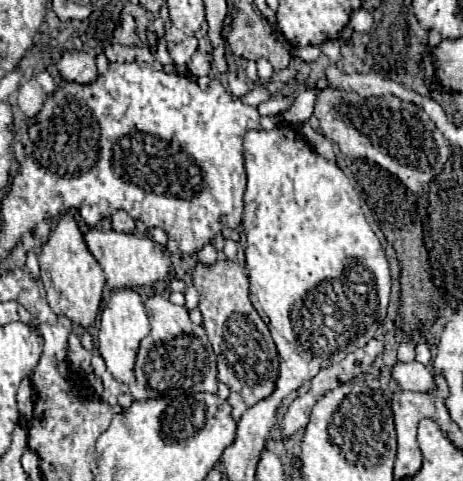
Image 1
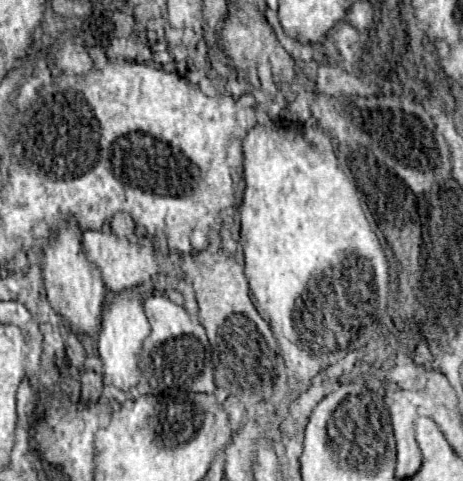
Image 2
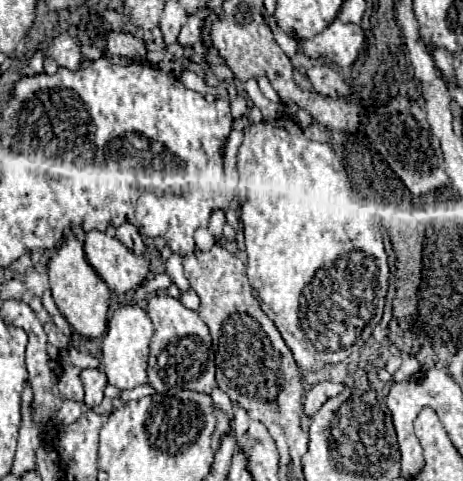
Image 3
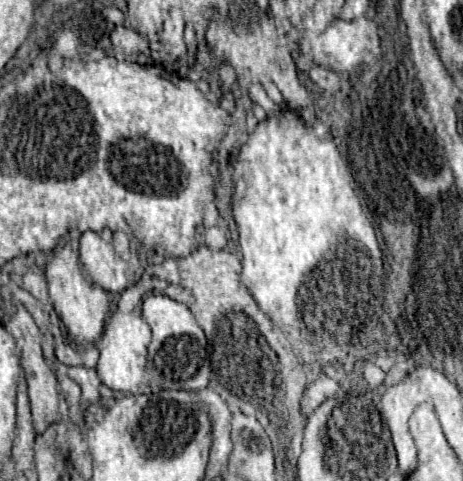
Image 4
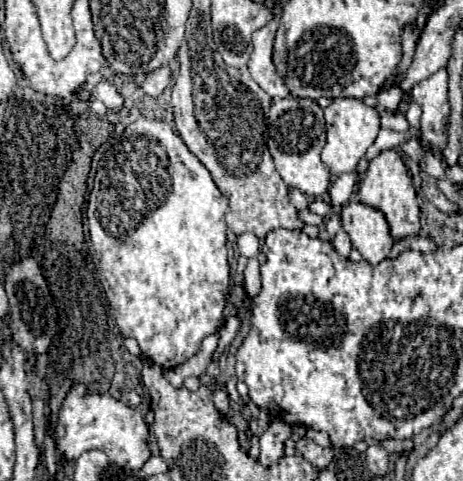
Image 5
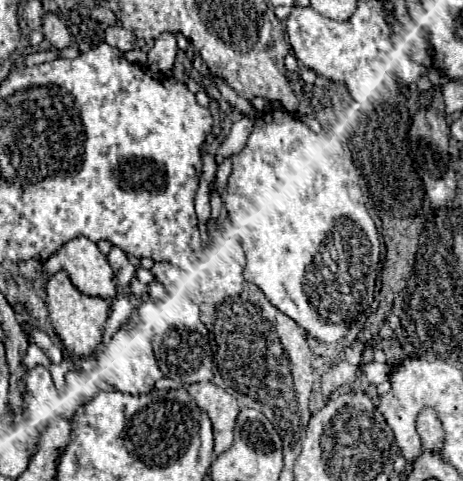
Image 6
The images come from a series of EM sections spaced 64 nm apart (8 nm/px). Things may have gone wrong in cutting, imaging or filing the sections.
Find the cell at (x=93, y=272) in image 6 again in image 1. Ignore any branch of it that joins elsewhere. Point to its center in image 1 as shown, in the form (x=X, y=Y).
(x=134, y=260)

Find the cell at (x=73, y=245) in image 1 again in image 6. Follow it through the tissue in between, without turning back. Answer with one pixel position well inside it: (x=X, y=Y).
(x=80, y=320)

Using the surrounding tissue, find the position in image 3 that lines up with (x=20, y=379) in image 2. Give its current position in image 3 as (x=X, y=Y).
(x=24, y=379)

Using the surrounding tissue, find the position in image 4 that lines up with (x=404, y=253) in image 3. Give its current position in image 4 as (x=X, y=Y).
(x=400, y=253)

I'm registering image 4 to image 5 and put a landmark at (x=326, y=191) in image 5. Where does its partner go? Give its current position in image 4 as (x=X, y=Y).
(x=142, y=299)

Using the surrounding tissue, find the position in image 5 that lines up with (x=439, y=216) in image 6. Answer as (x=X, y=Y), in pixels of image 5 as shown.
(x=27, y=240)

